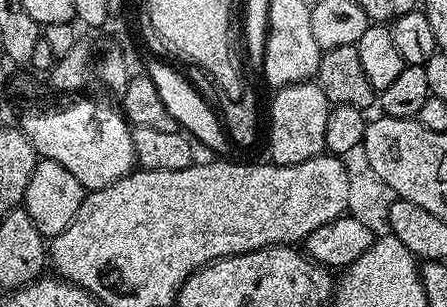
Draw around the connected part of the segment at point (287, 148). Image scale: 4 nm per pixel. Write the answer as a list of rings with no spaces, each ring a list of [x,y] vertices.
[[[308,81],[306,83],[290,83],[287,87],[280,87],[274,92],[271,99],[271,112],[265,115],[265,127],[267,123],[267,147],[271,150],[270,162],[276,163],[278,167],[288,167],[309,161],[315,155],[320,154],[326,148],[325,125],[329,114],[329,100],[325,93],[319,88],[318,82]]]

